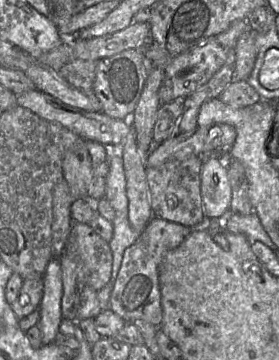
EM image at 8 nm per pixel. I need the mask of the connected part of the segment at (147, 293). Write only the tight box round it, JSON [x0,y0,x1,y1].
[109,217,192,327]

